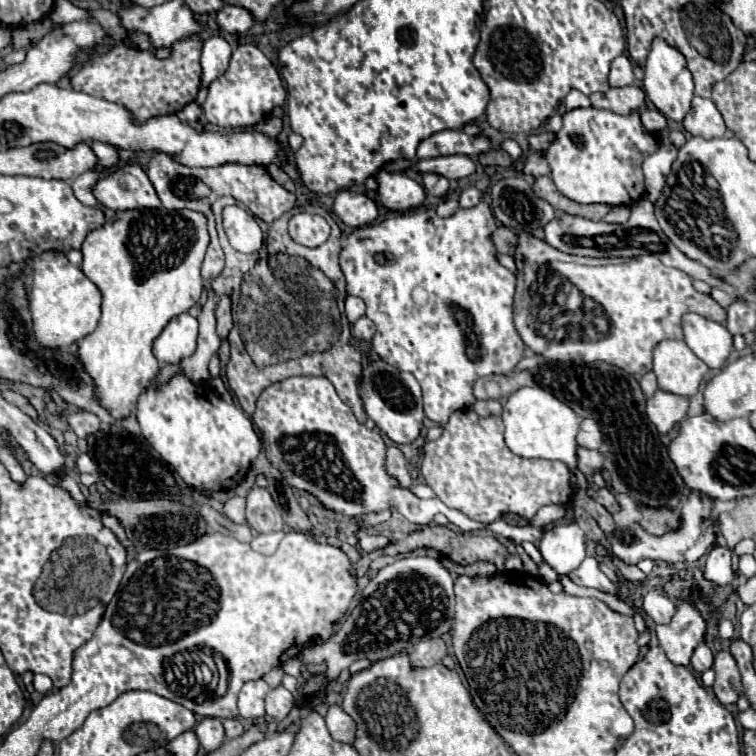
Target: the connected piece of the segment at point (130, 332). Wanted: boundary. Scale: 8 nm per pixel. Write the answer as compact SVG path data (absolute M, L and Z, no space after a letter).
M188 208L182 210L126 210L118 212L114 218L108 218L102 228L88 234L82 244L82 272L96 282L104 300L102 300L102 318L92 334L80 340L80 360L84 368L92 374L100 402L112 410L112 414L122 420L132 414L138 396L148 388L150 380L158 374L160 364L152 354L152 342L160 330L178 314L188 312L202 294L202 276L200 266L204 252L208 248L208 220L202 212Z

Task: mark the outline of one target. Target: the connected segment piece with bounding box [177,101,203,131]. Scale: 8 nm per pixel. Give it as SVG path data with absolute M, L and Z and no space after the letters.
M195 101L191 102L190 104L186 105L180 112L177 113L178 118L191 127L194 127L196 130L202 130L201 125L194 125L202 116L202 107L199 106Z

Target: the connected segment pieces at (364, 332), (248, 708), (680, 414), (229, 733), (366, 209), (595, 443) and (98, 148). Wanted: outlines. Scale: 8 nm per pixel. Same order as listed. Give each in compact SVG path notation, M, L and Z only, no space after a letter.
M362 316L362 318L352 326L352 334L354 334L356 338L360 338L360 340L366 340L366 342L372 340L374 332L376 332L376 328L374 328L374 324L372 324L366 316Z
M264 680L246 682L238 696L238 710L242 718L262 718L264 716L264 698L270 686Z
M656 390L654 396L646 400L648 420L662 434L670 432L678 422L682 422L686 416L686 410L688 410L688 398L672 394L672 392Z
M226 718L226 720L222 720L222 724L224 724L224 730L226 730L226 738L238 738L244 732L240 720L236 720L236 718Z
M342 190L334 200L334 212L346 226L358 228L378 218L378 204L362 192Z
M582 420L580 424L580 432L576 436L578 446L588 448L588 450L598 450L602 446L602 432L598 428L598 424L594 420Z
M96 140L96 142L92 142L92 144L90 144L90 148L96 152L100 166L110 168L110 166L114 166L114 164L118 162L118 152L116 152L116 148L114 148L112 144L98 142L98 140Z

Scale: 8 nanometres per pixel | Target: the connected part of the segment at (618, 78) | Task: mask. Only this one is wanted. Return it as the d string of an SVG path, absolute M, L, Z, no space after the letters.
M618 56L612 60L610 66L610 86L630 86L634 84L634 74L632 74L632 62L626 56Z

